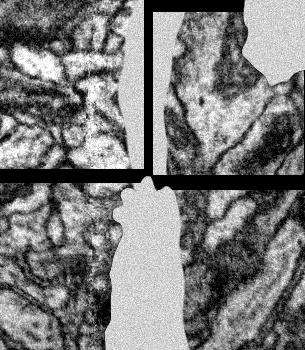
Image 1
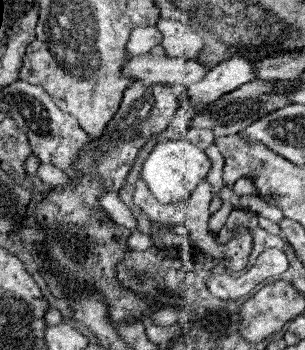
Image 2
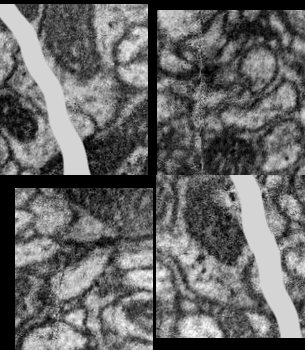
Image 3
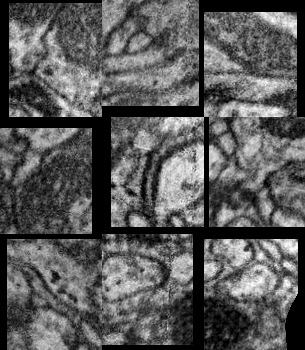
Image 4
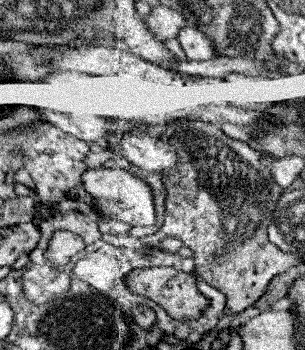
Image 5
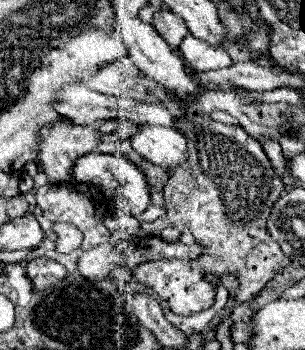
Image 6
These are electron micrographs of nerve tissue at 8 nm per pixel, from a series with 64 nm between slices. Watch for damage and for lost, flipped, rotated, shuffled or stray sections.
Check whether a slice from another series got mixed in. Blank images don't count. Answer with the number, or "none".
none

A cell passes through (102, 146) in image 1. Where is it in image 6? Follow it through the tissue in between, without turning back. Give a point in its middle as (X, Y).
(117, 179)

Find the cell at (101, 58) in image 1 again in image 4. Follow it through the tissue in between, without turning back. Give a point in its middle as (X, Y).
(125, 62)

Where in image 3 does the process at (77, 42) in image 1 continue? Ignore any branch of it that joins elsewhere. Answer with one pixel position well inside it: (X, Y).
(51, 215)

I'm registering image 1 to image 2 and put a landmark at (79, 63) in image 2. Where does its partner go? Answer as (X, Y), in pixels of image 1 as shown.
(238, 75)

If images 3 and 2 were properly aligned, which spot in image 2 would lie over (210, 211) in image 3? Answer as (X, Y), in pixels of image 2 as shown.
(67, 215)

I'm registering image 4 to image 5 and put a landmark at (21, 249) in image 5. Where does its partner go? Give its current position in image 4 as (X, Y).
(273, 248)

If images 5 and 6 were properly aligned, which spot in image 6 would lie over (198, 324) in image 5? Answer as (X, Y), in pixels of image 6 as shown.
(198, 311)

